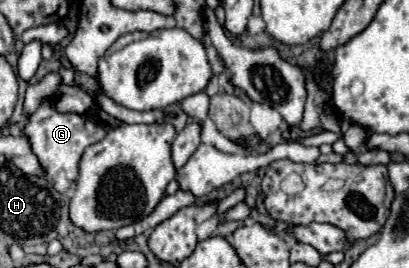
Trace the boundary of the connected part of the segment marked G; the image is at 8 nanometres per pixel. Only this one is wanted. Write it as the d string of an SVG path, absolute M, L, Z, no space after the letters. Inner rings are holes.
M42 101L40 107L28 117L28 123L24 125L24 135L30 141L32 153L38 157L42 169L44 169L44 179L56 187L56 191L66 191L72 187L74 179L78 177L78 161L84 153L86 147L98 143L104 139L106 129L98 121L96 115L92 113L60 113L54 109L52 101Z

